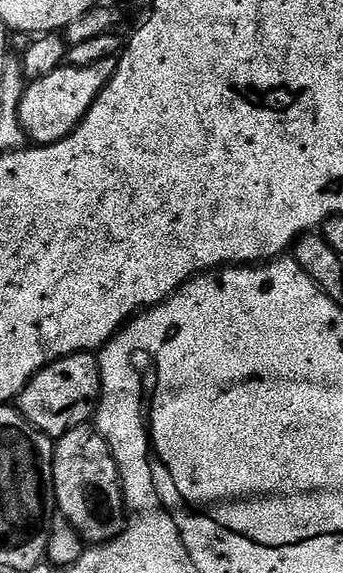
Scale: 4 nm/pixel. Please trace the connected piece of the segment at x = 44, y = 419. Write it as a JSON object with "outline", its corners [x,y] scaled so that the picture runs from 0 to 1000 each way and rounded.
{"outline":[[[227,613],[108,647],[52,688],[47,714],[93,743],[166,770],[187,756],[254,743],[283,726],[294,696],[297,660],[283,618]]]}

